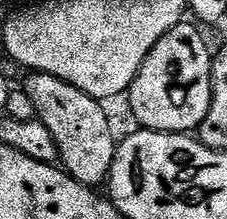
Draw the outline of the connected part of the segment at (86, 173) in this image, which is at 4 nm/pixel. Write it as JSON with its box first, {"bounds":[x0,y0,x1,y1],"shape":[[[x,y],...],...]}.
{"bounds":[24,72,116,187],"shape":[[[31,72],[27,77],[30,78],[24,82],[26,94],[28,99],[32,99],[37,120],[48,127],[52,139],[58,144],[61,168],[82,185],[98,187],[101,181],[103,184],[110,176],[116,148],[114,129],[106,114],[107,106],[64,83],[64,79],[56,79],[56,75]]]}

